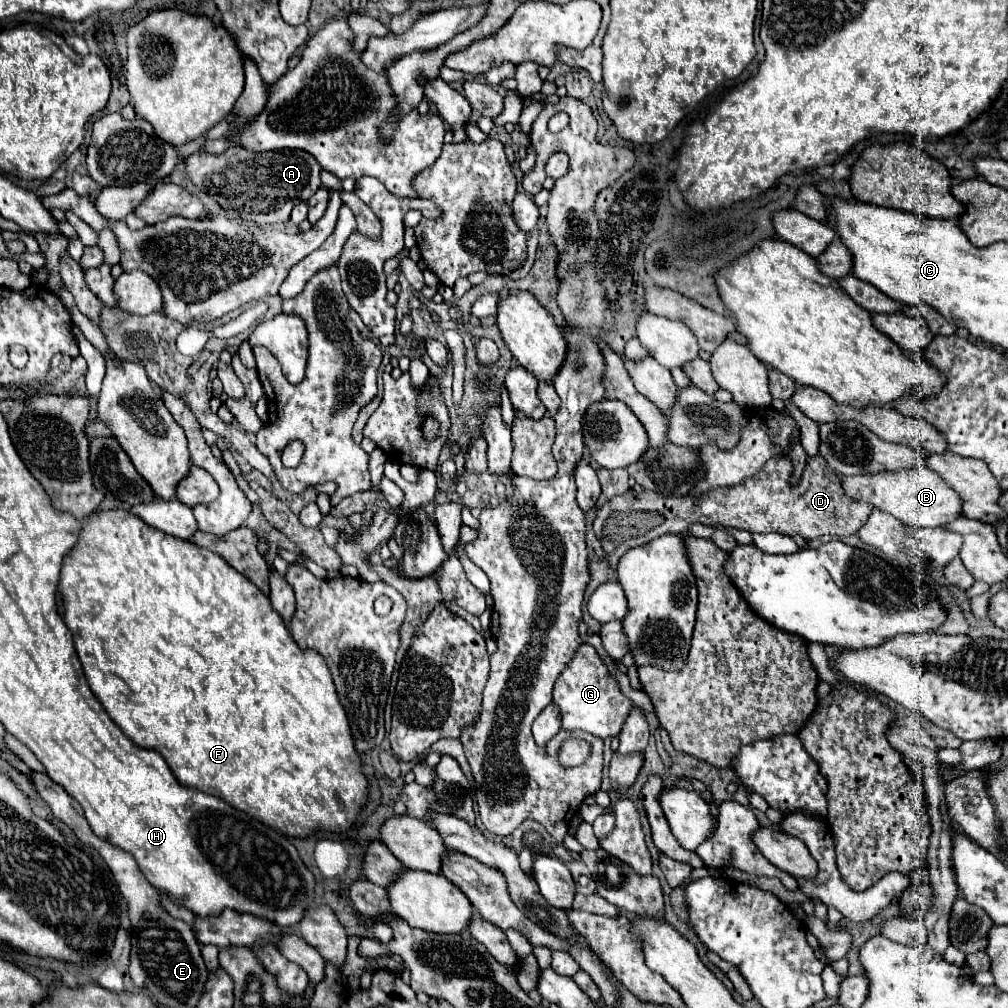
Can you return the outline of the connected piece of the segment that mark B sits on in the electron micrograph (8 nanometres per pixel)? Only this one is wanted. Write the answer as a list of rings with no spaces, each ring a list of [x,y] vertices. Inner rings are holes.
[[[928,468],[854,476],[854,478],[842,476],[842,486],[846,494],[850,494],[852,498],[868,502],[914,528],[938,528],[962,516],[962,498],[936,472],[930,472]]]

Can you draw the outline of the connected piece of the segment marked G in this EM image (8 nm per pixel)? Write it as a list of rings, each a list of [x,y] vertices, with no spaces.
[[[580,644],[574,658],[564,668],[554,686],[554,704],[562,714],[562,728],[584,730],[600,738],[614,738],[620,734],[632,702],[620,692],[618,682],[610,676],[602,658],[590,644]]]

